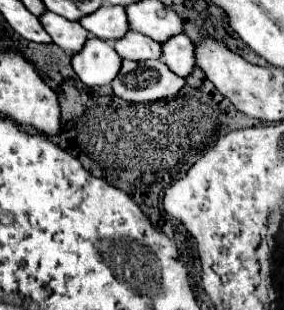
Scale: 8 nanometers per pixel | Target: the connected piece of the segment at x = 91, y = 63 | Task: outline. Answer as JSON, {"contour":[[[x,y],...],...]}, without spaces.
{"contour":[[[91,37],[83,51],[79,51],[77,55],[73,55],[73,69],[79,75],[79,79],[89,85],[109,85],[113,81],[113,77],[117,77],[119,69],[121,69],[121,57],[119,53],[113,49],[111,43]]]}

